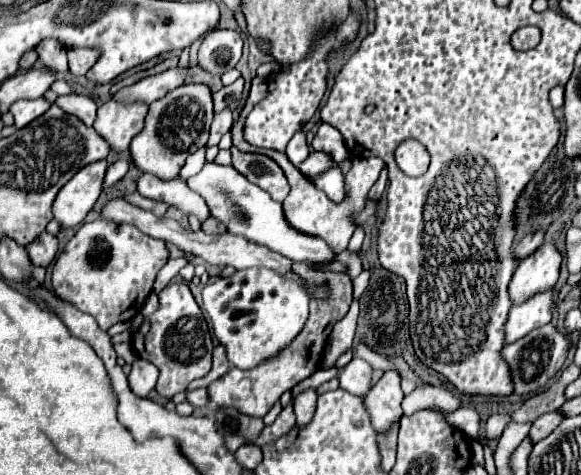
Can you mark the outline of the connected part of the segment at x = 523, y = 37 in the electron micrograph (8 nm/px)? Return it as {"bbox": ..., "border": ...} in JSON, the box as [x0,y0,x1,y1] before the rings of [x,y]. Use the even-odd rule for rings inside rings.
{"bbox":[512,27,538,51],"border":[[[522,27],[512,35],[512,47],[516,51],[532,49],[538,43],[538,27]]]}

